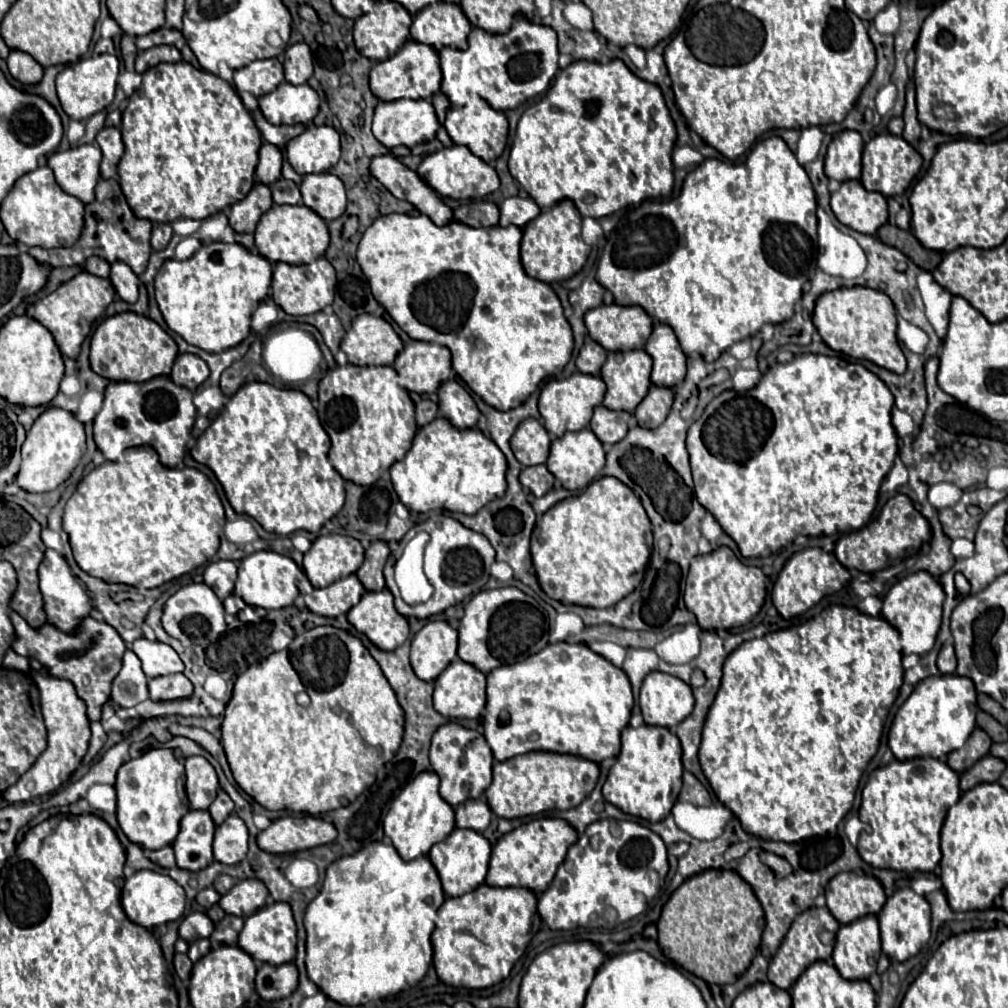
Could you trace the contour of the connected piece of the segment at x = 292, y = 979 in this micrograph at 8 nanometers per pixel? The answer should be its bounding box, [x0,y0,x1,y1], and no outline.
[256,963,298,1001]

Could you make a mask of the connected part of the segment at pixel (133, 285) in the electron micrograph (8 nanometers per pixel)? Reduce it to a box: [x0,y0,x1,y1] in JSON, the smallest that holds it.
[110,261,138,303]

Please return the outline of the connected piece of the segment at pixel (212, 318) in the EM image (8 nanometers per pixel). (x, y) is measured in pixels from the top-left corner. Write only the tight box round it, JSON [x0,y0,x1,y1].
[154,241,272,353]

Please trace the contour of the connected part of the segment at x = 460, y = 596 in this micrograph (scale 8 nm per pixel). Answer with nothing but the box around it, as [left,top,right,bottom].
[384,515,496,619]

